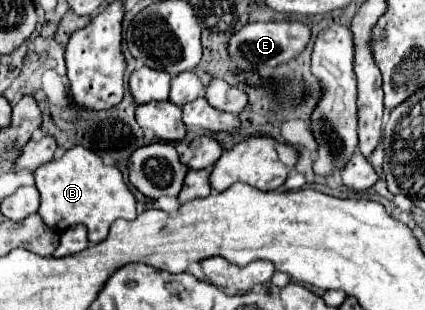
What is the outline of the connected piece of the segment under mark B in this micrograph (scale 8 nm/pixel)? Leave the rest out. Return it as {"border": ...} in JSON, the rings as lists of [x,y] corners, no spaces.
{"border":[[[84,147],[68,149],[62,159],[50,161],[34,171],[36,187],[40,191],[42,203],[38,215],[42,221],[62,233],[72,225],[86,225],[88,227],[88,241],[100,243],[106,239],[110,225],[122,217],[126,221],[136,219],[136,199],[130,193],[128,185],[122,179],[122,173],[116,165],[106,165],[96,153]]]}

